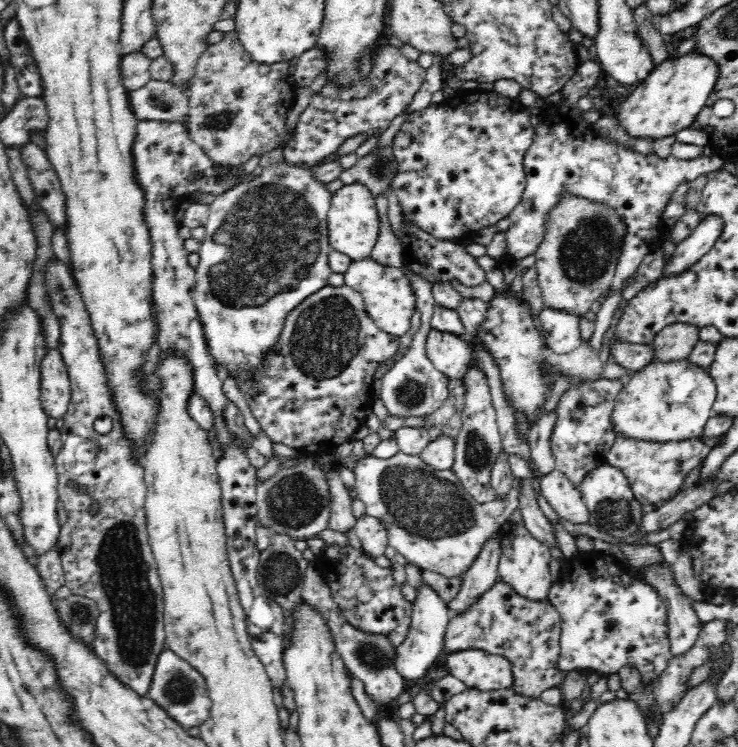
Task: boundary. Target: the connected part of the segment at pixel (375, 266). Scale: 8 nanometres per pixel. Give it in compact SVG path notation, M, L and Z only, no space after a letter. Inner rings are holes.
M368 257L352 261L343 275L345 284L363 296L366 312L382 332L400 338L412 328L410 320L416 310L415 296L402 269L382 266Z

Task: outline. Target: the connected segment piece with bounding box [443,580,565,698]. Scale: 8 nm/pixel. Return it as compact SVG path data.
M508 583L492 584L464 612L453 614L448 622L444 653L458 649L486 649L506 657L511 664L512 688L526 697L539 698L545 690L562 685L565 672L557 667L562 620L547 599L530 600L518 595Z

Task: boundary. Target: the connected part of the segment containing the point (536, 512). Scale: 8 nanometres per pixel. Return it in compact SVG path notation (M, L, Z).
M524 478L522 480L522 496L520 496L520 509L522 509L522 518L526 528L531 535L539 540L546 547L559 548L558 536L556 536L556 526L550 523L534 497L532 479Z

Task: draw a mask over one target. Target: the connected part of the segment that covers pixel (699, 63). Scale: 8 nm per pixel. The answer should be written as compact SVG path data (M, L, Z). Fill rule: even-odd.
M695 51L686 53L679 57L668 58L658 66L654 67L650 75L636 85L636 88L632 92L622 93L621 97L616 101L612 102L605 110L605 115L616 121L617 126L632 139L641 140L660 140L668 138L668 136L674 136L678 132L685 130L696 123L696 118L704 108L710 92L716 84L716 78L718 78L718 67L705 56L696 54Z

